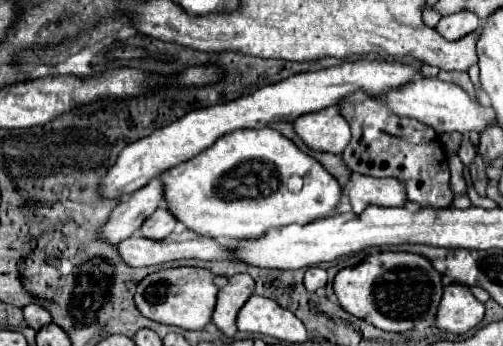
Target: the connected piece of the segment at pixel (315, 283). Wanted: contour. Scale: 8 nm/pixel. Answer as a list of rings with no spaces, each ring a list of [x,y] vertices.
[[[310,267],[310,269],[306,269],[304,287],[306,287],[308,291],[316,291],[316,289],[324,287],[326,281],[328,281],[328,275],[326,275],[326,271],[324,271],[322,267]]]

